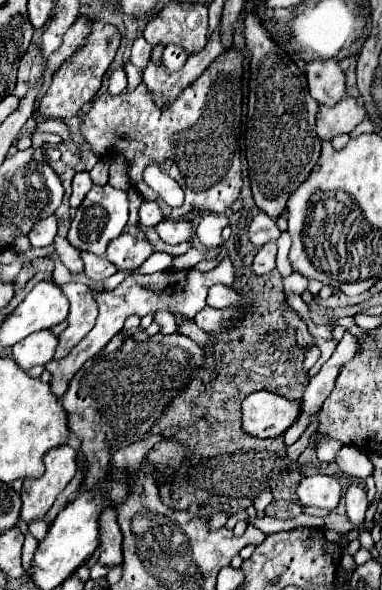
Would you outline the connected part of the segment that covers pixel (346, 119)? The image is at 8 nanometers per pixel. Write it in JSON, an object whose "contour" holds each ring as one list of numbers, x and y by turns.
{"contour":[[348,96,342,98,332,108,320,104,316,116,316,134,322,140,330,140,338,134,348,134,364,120,364,116,366,116,366,108,358,104,358,100]]}

